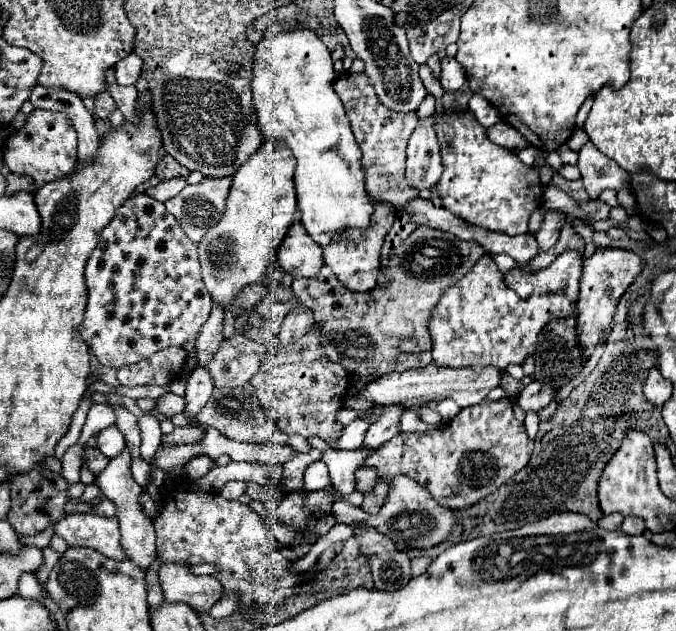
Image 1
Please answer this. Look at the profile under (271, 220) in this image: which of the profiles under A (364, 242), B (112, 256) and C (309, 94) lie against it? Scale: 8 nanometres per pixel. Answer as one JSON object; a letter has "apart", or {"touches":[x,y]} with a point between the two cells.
{"A":"apart","B":{"touches":[201,274]},"C":{"touches":[294,171]}}

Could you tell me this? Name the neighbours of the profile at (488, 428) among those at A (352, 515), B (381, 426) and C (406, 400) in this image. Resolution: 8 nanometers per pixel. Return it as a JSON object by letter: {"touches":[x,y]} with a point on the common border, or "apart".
{"A":{"touches":[424,488]},"B":{"touches":[392,437]},"C":{"touches":[473,404]}}

